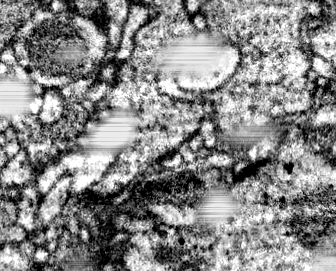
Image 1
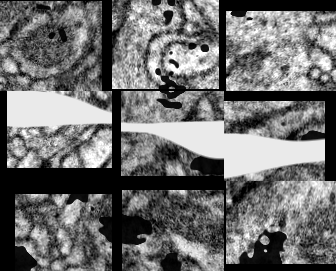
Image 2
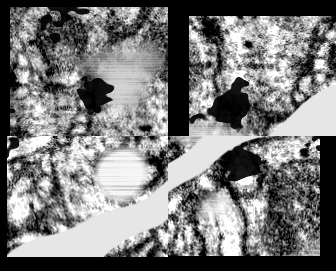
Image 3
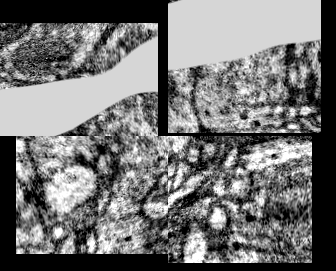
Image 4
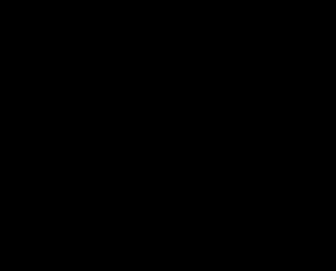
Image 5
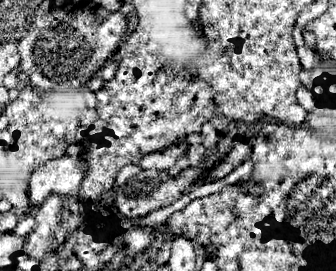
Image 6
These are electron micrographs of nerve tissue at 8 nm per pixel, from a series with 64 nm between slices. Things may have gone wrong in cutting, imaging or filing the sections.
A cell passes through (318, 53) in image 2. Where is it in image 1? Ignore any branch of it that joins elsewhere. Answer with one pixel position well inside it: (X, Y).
(324, 69)

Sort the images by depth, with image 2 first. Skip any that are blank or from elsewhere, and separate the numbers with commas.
2, 1, 6, 4, 3

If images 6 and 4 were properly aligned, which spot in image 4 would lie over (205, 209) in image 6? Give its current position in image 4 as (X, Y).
(188, 216)

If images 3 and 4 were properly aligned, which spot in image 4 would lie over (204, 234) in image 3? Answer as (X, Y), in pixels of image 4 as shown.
(190, 231)

